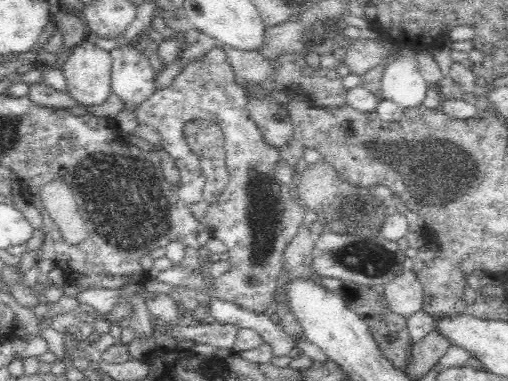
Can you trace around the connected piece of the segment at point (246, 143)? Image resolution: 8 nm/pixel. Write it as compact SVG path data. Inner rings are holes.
M216 44L200 61L186 64L169 86L157 88L135 108L137 123L155 128L164 149L175 160L181 177L177 194L187 204L202 199L201 188L205 179L201 175L199 157L185 145L185 124L204 119L219 126L224 135L225 170L229 173L229 180L217 198L209 202L204 224L213 237L226 244L228 270L214 278L208 286L188 290L189 298L201 302L205 312L211 310L213 301L219 300L231 302L249 312L265 313L273 302L277 276L282 270L283 252L297 234L306 210L291 199L287 185L281 185L273 177L273 166L280 161L280 152L267 145L251 120L248 99L236 81L232 66L225 60L223 49Z

